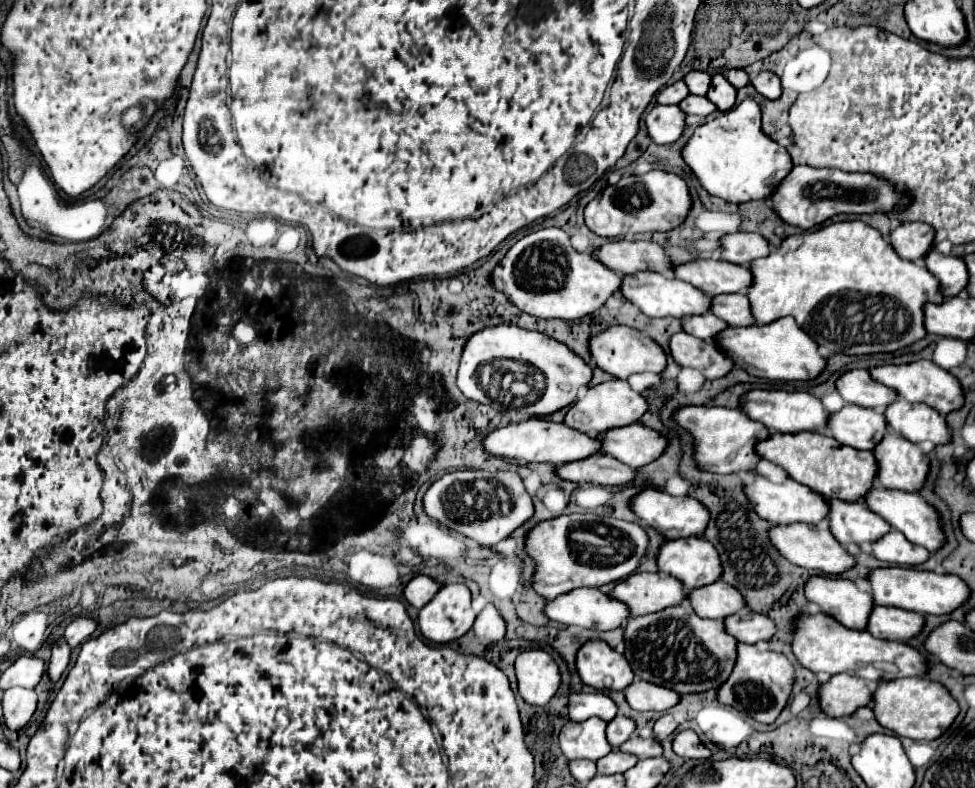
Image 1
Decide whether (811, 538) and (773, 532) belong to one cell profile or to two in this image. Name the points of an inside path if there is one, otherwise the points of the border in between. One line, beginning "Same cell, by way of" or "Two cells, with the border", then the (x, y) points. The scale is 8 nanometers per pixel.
Same cell, by way of (792, 534)

